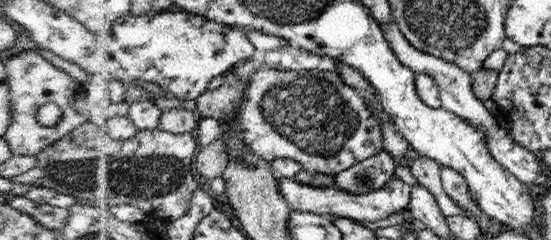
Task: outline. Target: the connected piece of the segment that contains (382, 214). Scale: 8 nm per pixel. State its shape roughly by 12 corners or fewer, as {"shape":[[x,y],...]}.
{"shape":[[280,177],[296,211],[378,222],[409,208],[411,186],[392,178],[350,194]]}

